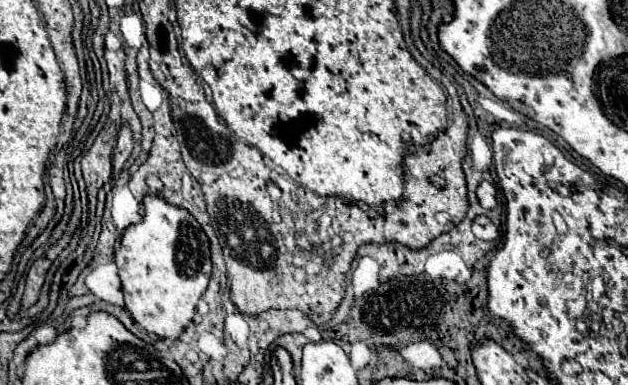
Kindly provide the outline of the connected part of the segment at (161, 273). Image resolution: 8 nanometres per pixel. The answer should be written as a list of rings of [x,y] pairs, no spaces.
[[[153,194],[145,196],[145,198],[143,198],[143,204],[145,204],[145,216],[143,216],[143,220],[141,220],[139,224],[129,226],[129,228],[123,232],[123,236],[121,236],[121,246],[119,246],[119,250],[115,252],[115,264],[117,264],[117,268],[119,268],[119,278],[121,278],[123,294],[125,294],[125,308],[127,308],[127,312],[133,316],[133,320],[135,320],[137,324],[141,324],[149,334],[155,334],[155,336],[159,336],[159,338],[163,338],[163,340],[177,340],[177,338],[183,334],[183,328],[187,328],[187,324],[193,322],[197,300],[199,300],[201,294],[205,292],[207,282],[209,282],[209,276],[211,276],[209,240],[207,240],[207,236],[203,234],[203,230],[201,230],[201,226],[197,224],[197,220],[195,220],[187,210],[183,210],[183,208],[175,208],[175,206],[167,204],[163,198],[153,196]]]

